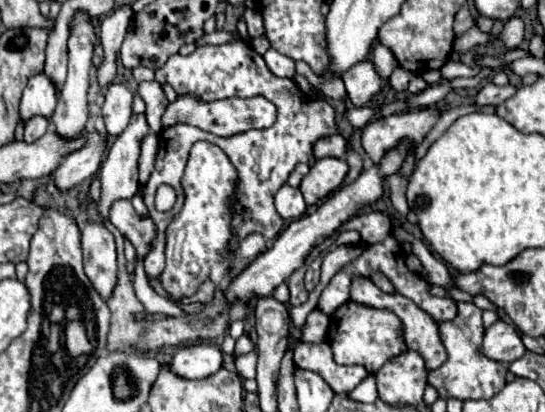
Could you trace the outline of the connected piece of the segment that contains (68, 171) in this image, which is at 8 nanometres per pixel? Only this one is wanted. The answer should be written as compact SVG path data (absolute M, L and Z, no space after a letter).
M91 131L91 141L79 149L79 153L71 153L65 157L65 161L55 171L55 187L59 191L67 191L71 187L77 187L85 179L93 177L99 171L101 159L105 155L105 139Z

